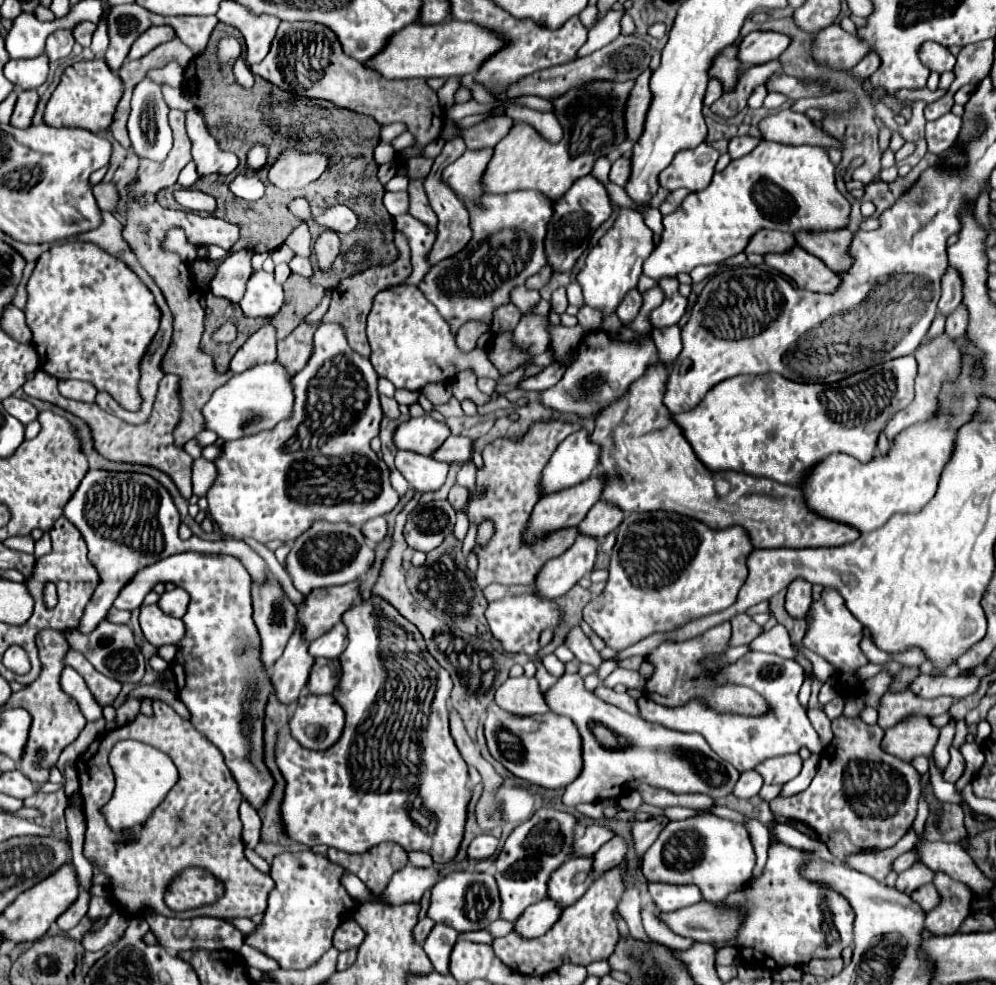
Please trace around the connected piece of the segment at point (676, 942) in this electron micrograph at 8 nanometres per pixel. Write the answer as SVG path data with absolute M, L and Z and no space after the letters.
M653 902L643 906L643 910L641 910L643 928L653 938L653 942L657 942L661 946L669 946L669 948L689 948L693 944L693 940L681 938L675 932L671 932L655 914L657 914L657 908Z

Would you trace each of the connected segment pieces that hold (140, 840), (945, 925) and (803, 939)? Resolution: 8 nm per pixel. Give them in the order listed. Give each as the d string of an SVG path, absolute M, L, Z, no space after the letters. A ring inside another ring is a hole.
M153 700L153 716L145 716L139 712L133 722L95 738L95 742L87 748L85 754L77 758L75 764L79 772L79 792L83 796L87 820L83 854L89 862L97 862L111 876L111 890L117 904L123 908L123 914L137 916L143 910L151 908L157 914L185 920L197 916L251 918L265 912L273 880L269 874L259 872L243 854L245 844L241 840L239 820L239 804L243 796L237 790L237 782L229 774L221 752L201 732L197 732L187 718L181 718L167 702ZM125 738L139 740L169 754L179 770L179 780L163 798L163 802L153 810L141 832L117 834L109 830L105 816L101 814L101 806L109 802L115 784L107 756L113 744ZM189 866L205 868L207 872L217 876L225 888L225 894L217 902L194 910L169 910L163 898L165 890L171 880Z
M935 874L933 884L941 894L941 902L937 908L927 912L925 926L935 936L953 934L971 914L973 892L965 884L951 880L947 874Z
M773 842L769 846L769 858L763 868L763 874L749 878L741 890L733 892L729 900L723 900L725 906L737 906L737 902L745 902L745 906L749 906L749 910L745 910L745 922L741 924L741 930L737 930L731 942L713 942L713 944L717 948L733 946L737 950L743 948L747 952L761 952L765 958L773 960L773 968L803 966L813 958L839 958L841 950L853 942L855 914L849 902L841 894L837 894L831 886L827 886L825 882L809 880L801 874L803 864L811 860L813 858L803 850L791 848L783 842Z

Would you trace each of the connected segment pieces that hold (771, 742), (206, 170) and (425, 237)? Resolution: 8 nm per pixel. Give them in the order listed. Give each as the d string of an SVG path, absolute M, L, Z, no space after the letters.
M748 652L737 662L729 664L719 674L715 675L717 684L725 682L743 685L761 694L769 706L773 708L771 714L759 716L759 718L745 718L739 714L717 714L711 708L699 704L699 702L689 702L679 708L665 708L659 706L645 696L637 700L639 706L639 716L645 718L647 722L655 722L661 726L667 726L671 730L679 732L697 732L701 734L709 746L725 758L729 764L733 764L739 772L753 770L757 764L761 764L767 758L773 756L785 756L785 754L799 753L805 746L809 752L823 752L823 744L819 742L819 736L815 734L806 709L799 704L797 694L803 684L803 668L793 662L793 660L783 660L781 656L765 652Z
M189 110L187 112L187 134L193 142L193 162L197 164L197 174L199 176L209 176L209 174L231 174L239 160L233 152L221 150L211 136L205 118L199 110Z
M405 214L405 216L397 216L395 218L395 224L397 228L409 238L409 246L411 246L411 260L415 262L413 264L413 274L409 276L409 280L405 280L407 284L419 284L421 278L429 272L429 260L427 260L427 254L435 242L435 234L425 226L421 224L419 220L415 220L413 216Z

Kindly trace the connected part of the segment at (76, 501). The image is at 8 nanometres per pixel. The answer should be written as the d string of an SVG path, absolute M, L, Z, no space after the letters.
M89 470L87 476L83 478L81 486L73 494L73 498L67 502L63 514L83 534L87 548L89 548L89 560L101 576L101 582L93 594L89 606L85 608L81 626L77 626L77 630L81 634L89 634L95 630L95 626L107 616L107 612L113 606L113 600L117 598L121 588L141 568L151 566L157 560L163 560L163 558L179 554L179 552L229 554L229 556L241 558L243 566L249 570L249 574L255 580L265 580L265 576L267 576L267 564L263 562L263 558L241 540L225 538L219 542L211 542L211 540L203 540L197 536L191 536L189 540L181 540L177 534L179 512L173 504L171 494L155 478L151 478L147 474Z

